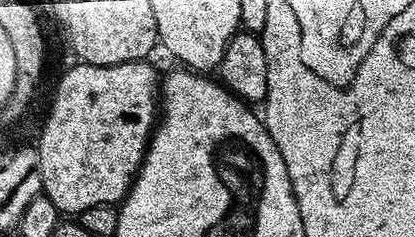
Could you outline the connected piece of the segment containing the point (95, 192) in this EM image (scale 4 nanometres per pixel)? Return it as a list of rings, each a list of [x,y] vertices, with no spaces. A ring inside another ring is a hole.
[[[81,61],[75,64],[59,77],[42,136],[36,142],[42,194],[66,217],[77,217],[84,209],[92,209],[92,205],[118,205],[126,198],[142,158],[146,156],[146,144],[156,126],[156,108],[160,103],[160,75],[154,72],[150,61],[107,67]]]

